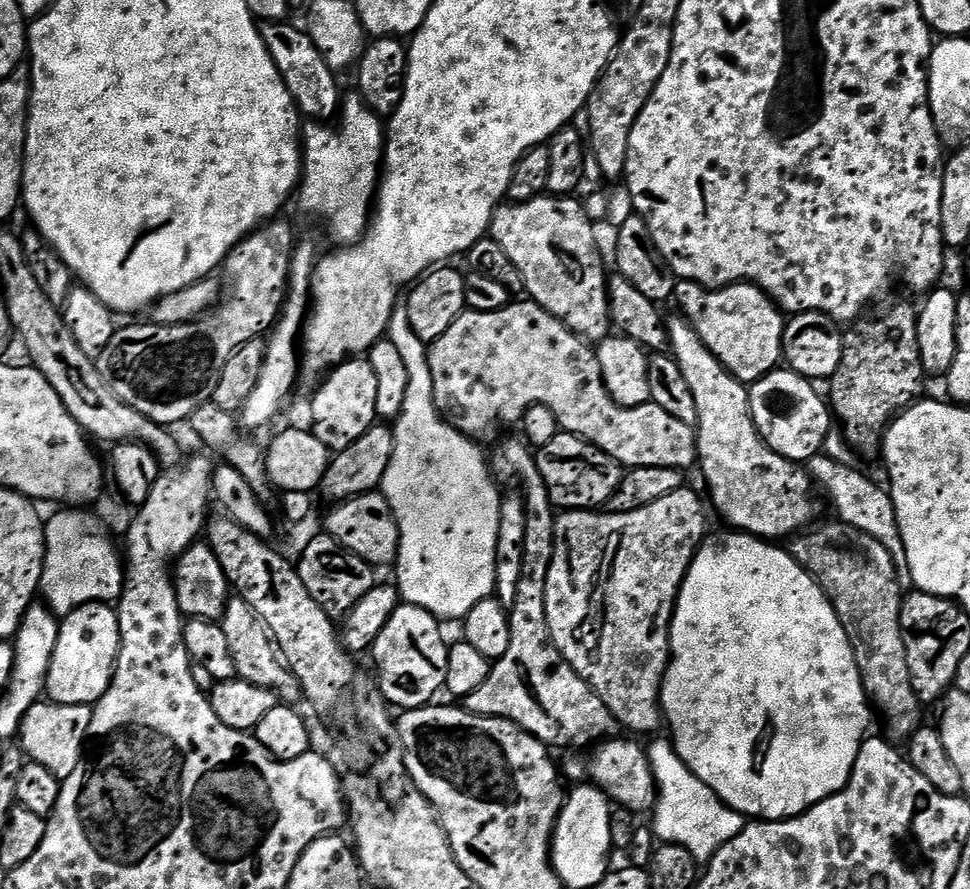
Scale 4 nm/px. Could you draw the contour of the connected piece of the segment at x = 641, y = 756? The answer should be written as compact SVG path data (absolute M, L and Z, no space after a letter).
M609 738L595 749L596 757L587 764L584 760L568 760L562 764L562 772L569 776L572 782L585 779L584 771L588 768L587 779L595 787L602 789L613 805L626 808L633 814L639 812L651 813L656 807L656 779L648 767L648 754L645 745L635 744L632 740Z

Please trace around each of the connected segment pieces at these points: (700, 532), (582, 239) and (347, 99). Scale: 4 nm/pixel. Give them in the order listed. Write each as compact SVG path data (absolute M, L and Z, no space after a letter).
M685 486L685 487L682 487L682 488L679 488L679 489L678 489L678 490L674 490L674 494L666 494L666 498L658 498L658 502L650 502L650 506L642 506L642 507L641 507L641 508L639 508L639 509L638 509L638 510L630 510L630 511L629 511L629 512L610 512L610 511L607 511L607 510L564 510L564 511L561 511L561 512L560 512L560 513L559 513L559 515L557 515L557 517L556 517L556 533L555 533L555 534L554 534L554 558L553 558L553 559L552 559L552 561L551 561L551 562L550 562L550 570L549 570L549 571L548 571L548 577L547 577L547 578L546 578L546 594L545 594L545 595L544 595L544 597L545 597L545 598L546 598L546 622L547 622L547 623L548 623L548 633L549 633L549 634L550 634L550 638L551 638L551 639L552 639L552 644L553 644L553 646L554 646L554 647L556 647L556 649L557 649L557 650L559 650L559 651L560 651L560 652L561 652L561 653L562 653L562 655L563 655L563 656L564 656L564 660L565 660L565 661L566 661L566 663L567 663L567 664L569 664L569 666L570 666L570 667L571 667L571 668L572 668L572 669L573 669L573 670L574 670L574 671L576 671L576 672L577 672L577 674L579 674L579 676L581 676L581 678L582 678L582 679L584 679L584 680L585 680L585 682L587 682L587 684L589 684L589 686L591 686L591 687L592 687L592 690L593 690L593 692L596 692L596 693L597 693L597 694L598 694L598 698L602 698L602 702L603 702L603 703L604 703L604 704L605 704L605 705L606 705L606 706L607 706L607 708L608 708L608 709L609 709L609 710L610 710L610 714L611 714L611 715L612 715L612 717L614 717L614 718L615 718L615 720L616 720L616 722L617 722L617 725L619 725L619 727L620 727L620 728L621 728L621 729L624 729L624 728L629 728L629 730L630 730L630 731L632 731L632 732L656 732L656 731L658 731L658 730L659 730L659 728L660 728L660 724L661 724L661 728L662 728L662 713L661 713L661 710L660 710L660 688L661 688L661 687L662 687L662 685L664 685L664 675L665 675L665 674L666 674L666 670L667 670L667 669L668 669L668 661L669 661L669 659L670 659L670 653L671 653L671 650L672 650L672 637L671 637L671 635L670 635L670 633L671 633L671 631L672 631L672 616L673 616L673 615L674 615L674 613L676 613L676 600L677 600L677 598L678 598L678 597L679 597L679 596L680 596L680 587L681 587L681 586L682 586L682 582L683 582L683 581L684 581L684 576L685 576L685 575L686 575L686 574L687 574L687 573L688 573L688 567L689 567L689 566L691 566L691 564L692 564L692 560L693 560L693 559L694 559L694 558L695 558L695 557L696 557L696 551L697 551L697 550L698 550L698 549L700 549L700 546L701 546L701 544L703 544L703 543L704 543L704 541L705 541L705 539L706 539L706 531L705 531L705 532L704 532L704 504L705 504L705 501L704 501L704 500L703 500L703 499L702 499L702 496L701 496L701 500L702 500L702 501L700 501L700 496L699 496L699 494L698 494L698 493L696 493L696 492L691 492L691 490L690 490L690 488L691 488L691 487L688 487L688 486Z
M545 194L525 204L501 203L492 215L490 236L518 266L524 292L535 304L561 320L575 336L599 342L613 326L608 309L609 277L604 276L604 260L592 227L594 221L580 200Z
M359 94L345 95L339 111L342 124L338 130L324 122L308 122L302 128L302 179L298 185L300 208L316 220L325 220L337 245L351 246L363 239L368 230L370 217L374 212L374 201L382 175L384 163L384 142L386 128L381 117L377 116Z

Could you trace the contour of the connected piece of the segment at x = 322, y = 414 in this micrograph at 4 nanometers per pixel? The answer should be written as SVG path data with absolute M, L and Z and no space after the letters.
M349 358L343 364L337 364L331 372L323 377L324 385L312 396L312 424L310 430L335 454L346 450L346 446L354 446L366 430L370 430L378 422L378 374L374 374L374 366L366 358Z

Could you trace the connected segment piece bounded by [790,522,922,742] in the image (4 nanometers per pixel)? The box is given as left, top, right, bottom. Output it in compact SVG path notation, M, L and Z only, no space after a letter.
M833 523L797 535L791 541L790 551L794 559L816 577L816 583L834 606L850 638L864 691L875 711L884 715L887 735L893 741L904 742L922 726L922 705L914 686L910 686L910 666L906 666L906 642L900 625L900 607L905 593L898 586L894 558L869 534L848 524Z

